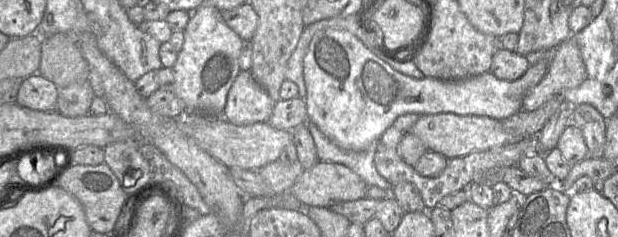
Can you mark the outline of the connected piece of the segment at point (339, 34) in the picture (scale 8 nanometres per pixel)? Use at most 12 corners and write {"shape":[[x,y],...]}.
{"shape":[[345,30],[304,57],[308,120],[363,151],[416,113],[506,119],[548,60],[416,79]]}

